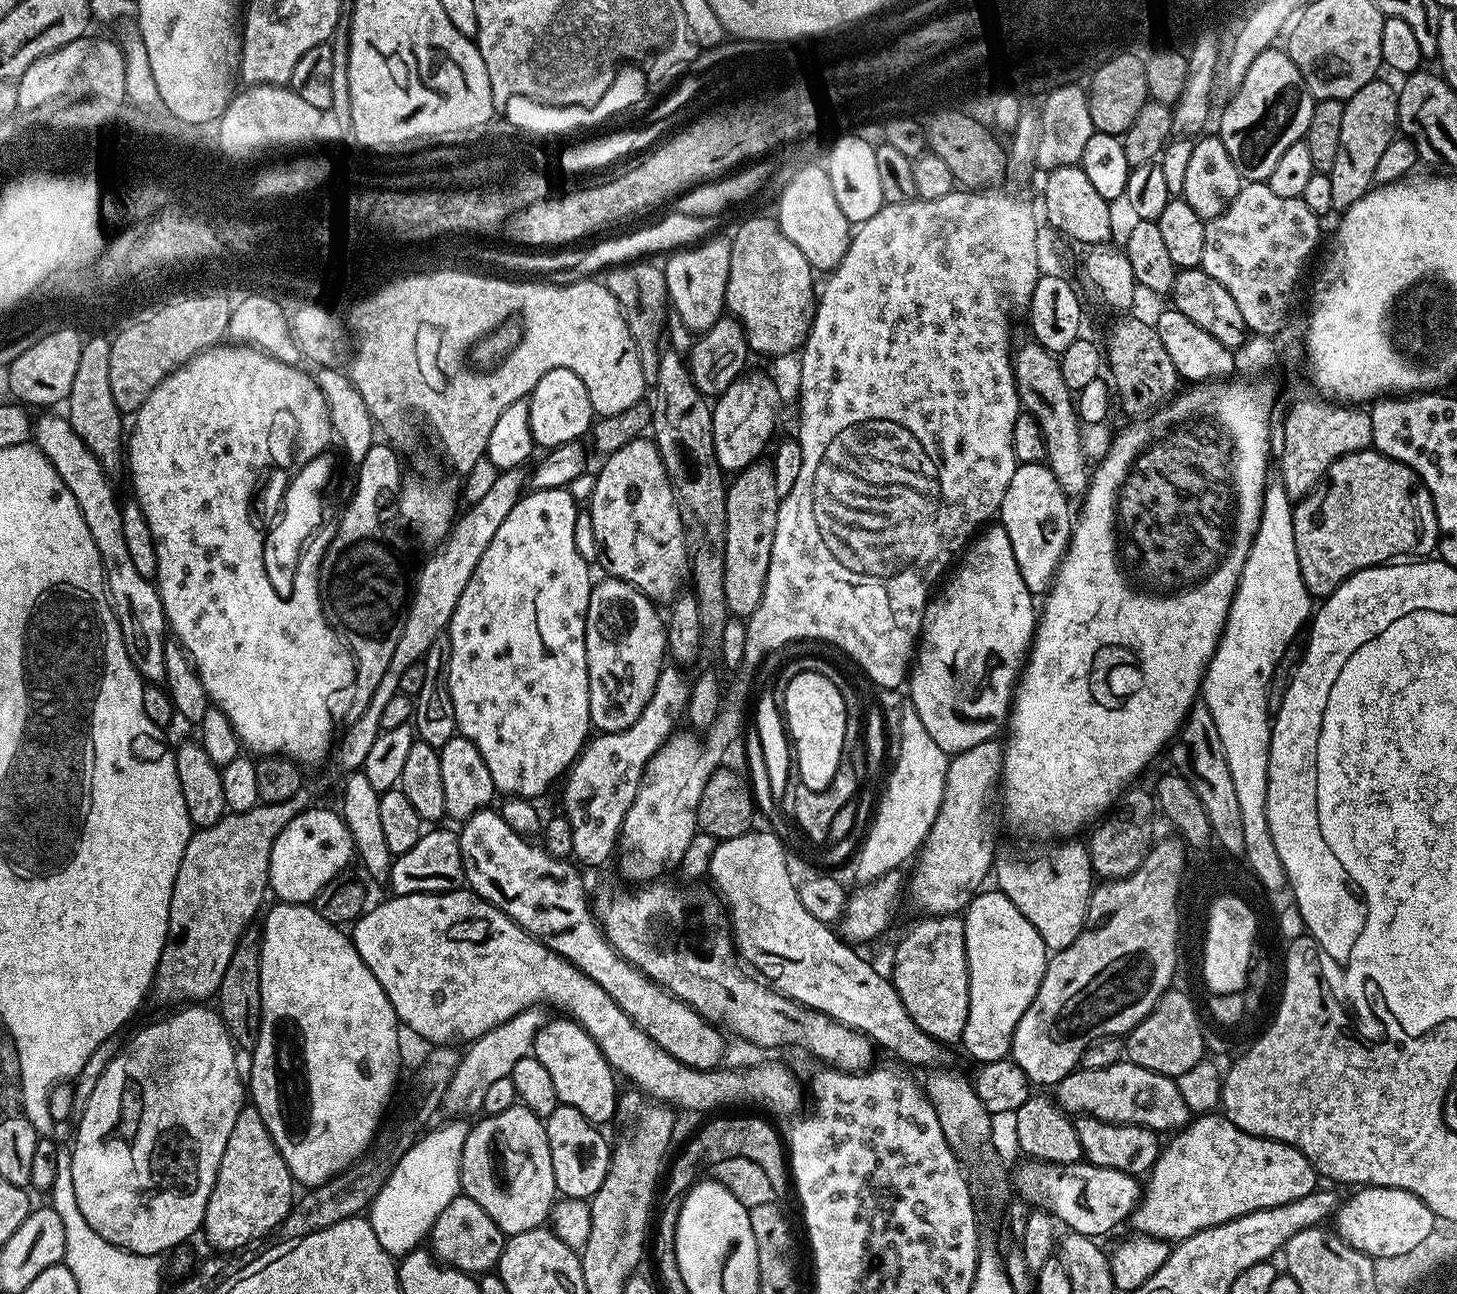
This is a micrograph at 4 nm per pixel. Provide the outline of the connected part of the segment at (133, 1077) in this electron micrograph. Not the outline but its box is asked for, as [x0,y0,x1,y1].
[72,1018,246,1256]

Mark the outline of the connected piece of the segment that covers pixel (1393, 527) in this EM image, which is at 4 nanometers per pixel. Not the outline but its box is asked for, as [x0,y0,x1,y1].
[1292,450,1440,598]

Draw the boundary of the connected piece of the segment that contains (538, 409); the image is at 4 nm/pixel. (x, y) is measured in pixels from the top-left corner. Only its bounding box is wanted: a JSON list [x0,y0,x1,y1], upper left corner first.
[528,368,594,450]

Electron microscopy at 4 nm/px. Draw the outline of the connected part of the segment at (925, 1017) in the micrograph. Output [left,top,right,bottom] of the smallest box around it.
[890,914,970,1046]

